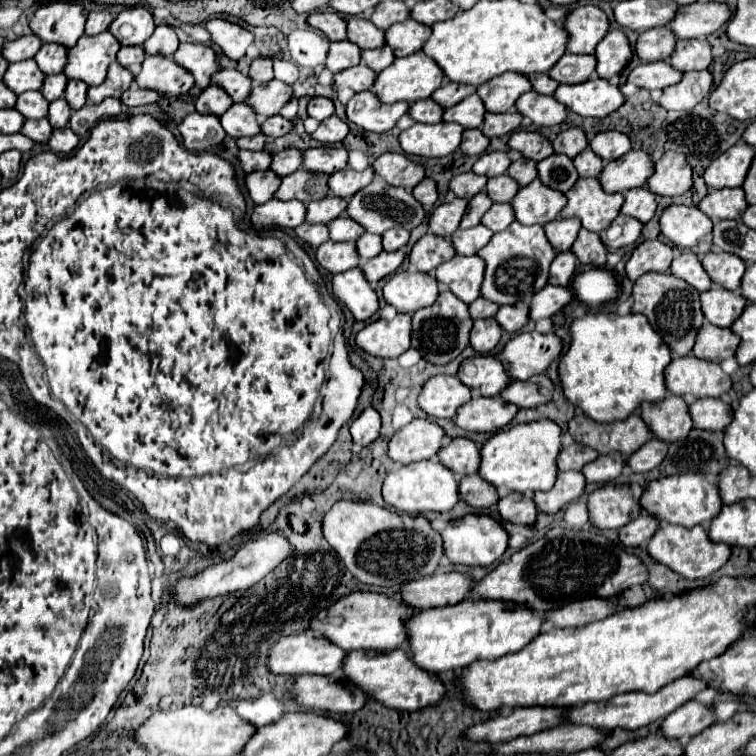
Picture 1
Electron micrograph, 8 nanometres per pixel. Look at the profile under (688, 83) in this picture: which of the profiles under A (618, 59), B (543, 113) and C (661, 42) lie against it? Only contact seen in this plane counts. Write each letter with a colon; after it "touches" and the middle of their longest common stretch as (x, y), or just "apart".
A: apart
B: apart
C: apart

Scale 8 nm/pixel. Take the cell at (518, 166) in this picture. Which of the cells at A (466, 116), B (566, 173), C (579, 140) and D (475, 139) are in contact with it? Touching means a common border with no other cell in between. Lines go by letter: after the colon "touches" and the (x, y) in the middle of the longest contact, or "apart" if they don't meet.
A: apart
B: touches (536, 169)
C: apart
D: apart

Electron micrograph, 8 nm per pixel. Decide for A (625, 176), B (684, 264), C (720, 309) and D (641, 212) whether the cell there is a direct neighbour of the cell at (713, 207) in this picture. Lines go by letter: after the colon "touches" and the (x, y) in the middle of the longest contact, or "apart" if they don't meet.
A: apart
B: apart
C: apart
D: apart

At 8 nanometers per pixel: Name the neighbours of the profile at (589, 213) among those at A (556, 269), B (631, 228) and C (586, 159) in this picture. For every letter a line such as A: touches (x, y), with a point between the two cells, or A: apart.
A: apart
B: touches (610, 224)
C: touches (588, 177)

